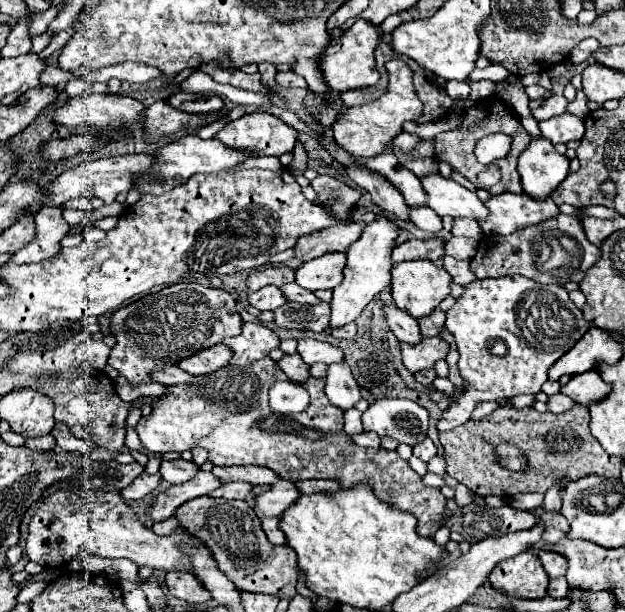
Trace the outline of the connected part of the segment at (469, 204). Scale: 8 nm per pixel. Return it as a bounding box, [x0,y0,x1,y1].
[421,174,487,222]

